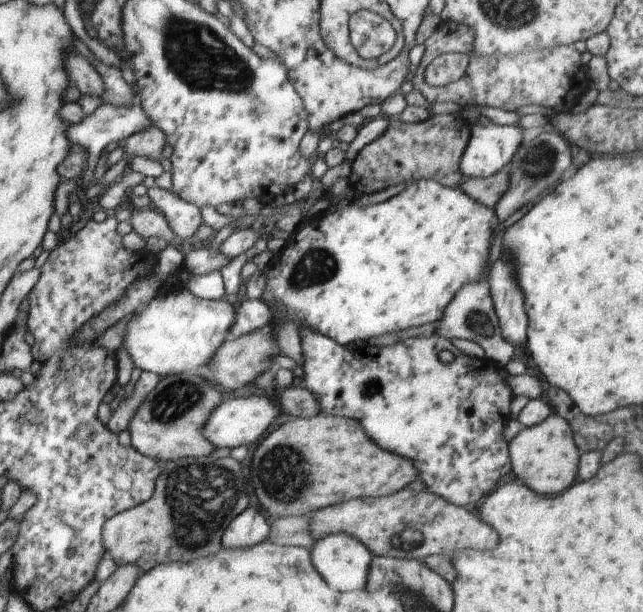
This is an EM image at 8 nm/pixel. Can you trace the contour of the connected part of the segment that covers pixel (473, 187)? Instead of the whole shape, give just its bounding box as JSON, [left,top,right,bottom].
[458,168,510,208]

